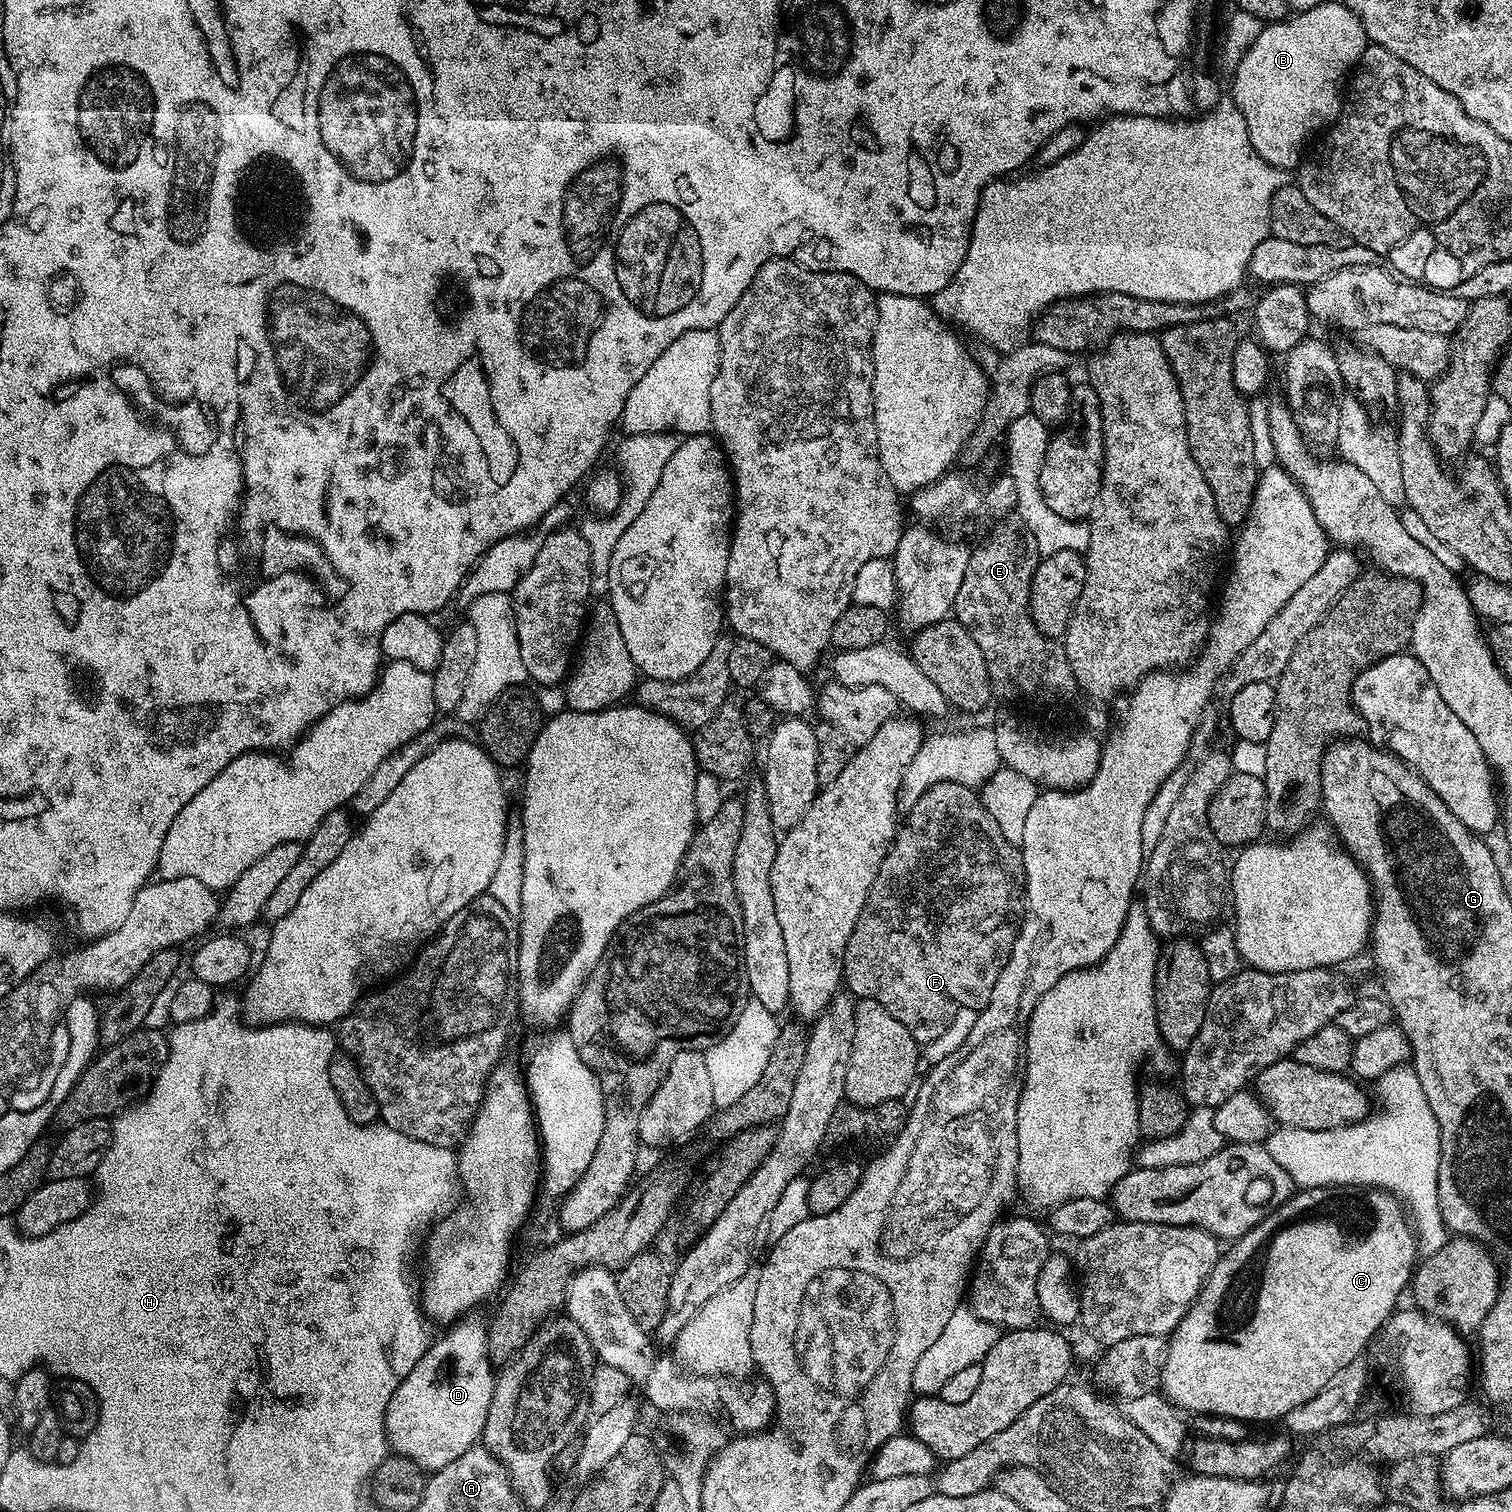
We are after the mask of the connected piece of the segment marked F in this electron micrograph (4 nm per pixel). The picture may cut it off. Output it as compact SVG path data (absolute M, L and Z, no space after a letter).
M942 782L926 790L926 794L922 794L922 798L918 798L918 802L913 807L915 811L912 820L900 836L895 853L889 856L887 864L884 864L881 880L877 880L872 899L862 906L862 914L858 914L858 922L850 934L850 942L846 942L843 983L853 997L878 1002L890 1014L894 1014L894 1018L898 1018L898 1022L902 1022L902 1026L906 1026L906 1030L912 1032L917 1045L923 1046L934 1042L938 1034L946 1031L946 1026L950 1026L959 1008L979 1010L990 1002L994 982L998 982L998 974L1012 952L1018 931L1016 923L1024 910L1024 859L1017 845L1006 842L1006 838L1002 838L1002 830L998 830L998 822L994 822L994 818L982 806L977 789L967 788L954 782Z

